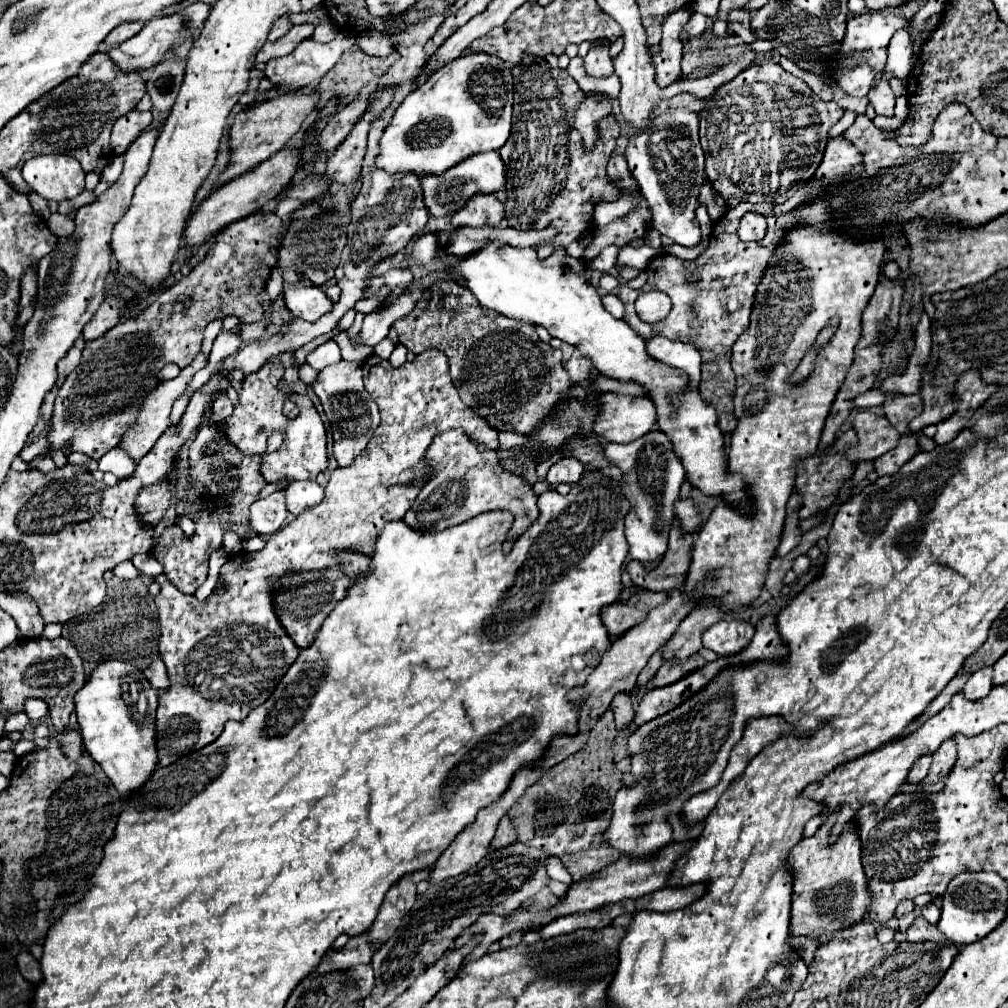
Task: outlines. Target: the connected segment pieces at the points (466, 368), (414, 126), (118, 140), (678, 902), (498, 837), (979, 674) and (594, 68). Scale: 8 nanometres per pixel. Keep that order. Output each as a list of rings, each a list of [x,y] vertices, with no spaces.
[[[438,280],[428,290],[430,300],[426,308],[414,306],[414,310],[410,310],[406,318],[400,318],[392,324],[392,330],[396,330],[398,342],[414,354],[422,354],[426,348],[444,352],[450,362],[452,382],[458,388],[462,402],[480,418],[484,418],[492,428],[526,434],[538,422],[542,422],[552,412],[552,406],[556,406],[564,396],[584,398],[584,390],[572,384],[566,370],[562,368],[562,352],[552,348],[550,344],[540,342],[534,326],[502,318],[502,314],[494,314],[492,310],[478,312],[478,302],[474,302],[474,296],[464,286],[452,280]]]
[[[468,54],[438,68],[424,84],[412,90],[396,108],[392,122],[384,128],[380,138],[380,152],[376,166],[388,174],[414,172],[418,176],[438,176],[462,160],[490,150],[500,150],[510,136],[512,118],[512,72],[506,62],[490,54]]]
[[[132,110],[124,116],[120,116],[112,128],[112,148],[116,154],[122,154],[130,140],[134,140],[138,134],[142,134],[152,122],[152,112],[140,112]]]
[[[690,886],[690,890],[674,890],[674,888],[662,888],[652,894],[646,894],[642,898],[632,900],[634,910],[656,910],[656,912],[668,912],[668,910],[680,910],[682,906],[688,906],[698,896],[698,890],[702,886]]]
[[[504,816],[504,818],[500,820],[500,824],[498,824],[498,830],[496,830],[494,838],[492,838],[490,850],[502,848],[502,846],[506,846],[506,844],[512,844],[512,842],[516,842],[516,838],[514,838],[514,828],[510,826],[510,820],[508,820],[508,816]]]
[[[984,666],[970,674],[962,692],[970,700],[980,700],[980,698],[988,696],[990,690],[992,690],[992,666]]]
[[[600,40],[596,46],[590,48],[590,52],[584,58],[584,68],[588,76],[608,76],[614,72],[608,46],[608,40]]]

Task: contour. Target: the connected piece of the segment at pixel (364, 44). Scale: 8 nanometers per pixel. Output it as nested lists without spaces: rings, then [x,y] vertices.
[[[366,30],[366,32],[358,34],[356,44],[362,52],[366,52],[370,56],[388,56],[394,50],[390,36],[384,32],[376,32],[376,30]]]

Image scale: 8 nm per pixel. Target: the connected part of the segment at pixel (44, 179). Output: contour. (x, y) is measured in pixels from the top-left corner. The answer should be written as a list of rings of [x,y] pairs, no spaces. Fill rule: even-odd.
[[[38,154],[24,164],[22,176],[42,198],[62,202],[84,190],[86,172],[76,158],[64,154]]]

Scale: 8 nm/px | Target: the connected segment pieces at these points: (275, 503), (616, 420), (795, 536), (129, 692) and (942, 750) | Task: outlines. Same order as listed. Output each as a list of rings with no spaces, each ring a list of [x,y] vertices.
[[[278,490],[266,498],[260,498],[250,508],[250,526],[260,536],[270,536],[282,528],[288,512],[284,506],[284,492]]]
[[[604,394],[594,432],[610,442],[628,444],[656,428],[656,406],[650,398]]]
[[[792,494],[786,506],[786,520],[784,520],[784,530],[782,530],[782,538],[780,544],[776,548],[776,558],[786,556],[798,542],[800,542],[800,530],[798,530],[798,494]]]
[[[100,660],[86,684],[76,692],[76,716],[86,752],[100,764],[122,798],[138,790],[156,768],[156,714],[158,692],[144,674],[124,660]]]
[[[946,740],[946,742],[942,742],[940,748],[934,752],[934,756],[932,756],[932,766],[930,766],[930,772],[928,772],[928,776],[924,778],[924,782],[934,784],[934,782],[942,780],[942,778],[950,772],[950,768],[954,766],[954,762],[956,762],[956,746],[954,746],[952,740]]]

